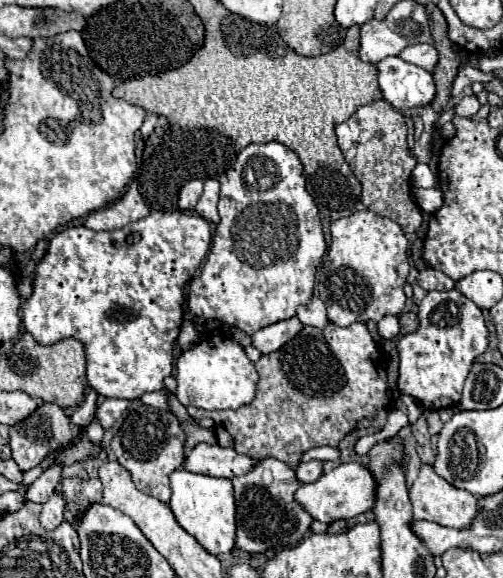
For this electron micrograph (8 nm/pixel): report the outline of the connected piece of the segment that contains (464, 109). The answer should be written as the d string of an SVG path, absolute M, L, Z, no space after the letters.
M471 95L471 97L463 97L461 99L461 103L455 107L455 113L457 115L463 115L463 117L471 117L471 115L475 115L477 111L479 111L479 101L477 101L477 97L475 95Z

